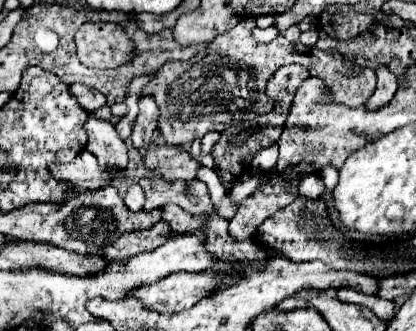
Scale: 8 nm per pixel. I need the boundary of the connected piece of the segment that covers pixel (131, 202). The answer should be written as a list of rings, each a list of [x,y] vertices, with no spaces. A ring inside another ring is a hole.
[[[131,184],[127,194],[125,194],[125,206],[131,210],[131,212],[139,212],[145,204],[145,196],[143,196],[143,190],[139,184]]]

